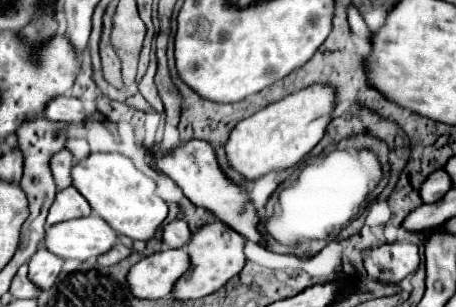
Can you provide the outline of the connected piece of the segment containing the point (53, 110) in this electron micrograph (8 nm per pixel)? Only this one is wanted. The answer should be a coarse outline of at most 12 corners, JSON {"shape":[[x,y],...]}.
{"shape":[[61,95],[45,107],[51,121],[79,125],[89,117],[79,99]]}

